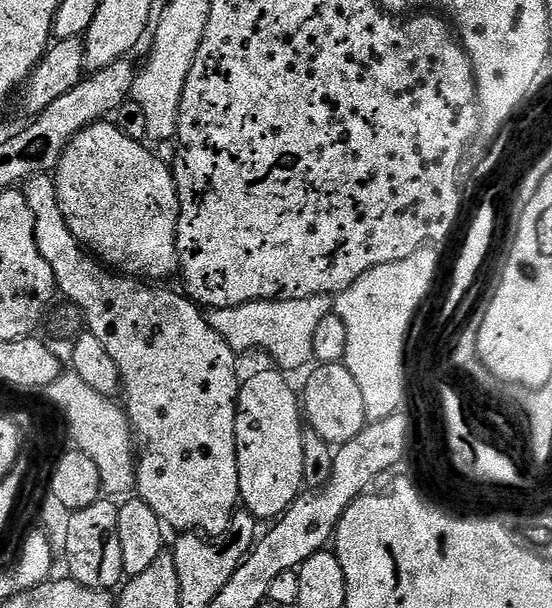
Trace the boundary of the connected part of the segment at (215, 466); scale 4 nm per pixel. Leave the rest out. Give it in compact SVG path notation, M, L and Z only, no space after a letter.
M41 174L30 177L24 181L22 191L34 214L34 236L38 242L38 250L42 254L42 258L46 258L50 270L54 270L57 289L66 299L73 300L72 304L79 309L83 318L85 316L88 319L87 331L94 338L98 338L98 342L102 342L102 346L106 346L106 354L110 354L110 358L114 358L114 366L118 366L120 371L119 383L124 384L122 407L128 414L128 423L132 426L134 444L138 449L138 459L135 461L135 491L138 493L139 499L144 500L146 506L150 506L150 510L154 510L154 514L158 514L161 524L169 529L177 528L175 530L177 533L203 534L208 538L223 536L228 531L232 515L236 513L238 505L241 503L240 487L238 486L238 462L236 461L236 403L240 397L242 381L235 373L237 353L232 351L230 345L222 338L222 334L218 334L218 330L209 326L208 317L202 311L201 305L193 302L187 295L181 294L179 296L178 293L164 288L168 286L153 286L143 279L133 278L127 274L117 274L105 267L97 257L89 254L84 245L74 238L70 226L66 226L66 218L62 218L62 206L58 206L56 181L51 175Z

